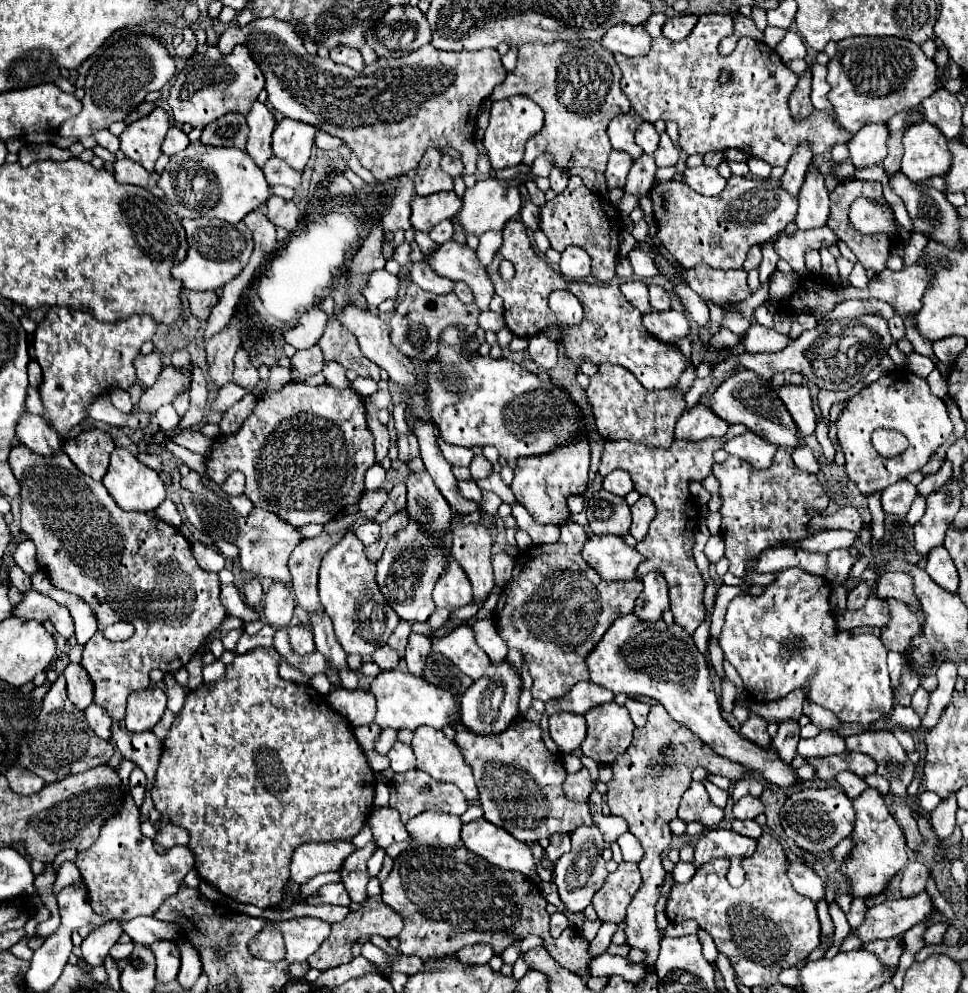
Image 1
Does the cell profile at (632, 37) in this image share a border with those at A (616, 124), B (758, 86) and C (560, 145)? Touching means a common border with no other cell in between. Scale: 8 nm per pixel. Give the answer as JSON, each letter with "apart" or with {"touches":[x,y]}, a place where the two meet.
{"A":"apart","B":{"touches":[637,56]},"C":{"touches":[607,48]}}

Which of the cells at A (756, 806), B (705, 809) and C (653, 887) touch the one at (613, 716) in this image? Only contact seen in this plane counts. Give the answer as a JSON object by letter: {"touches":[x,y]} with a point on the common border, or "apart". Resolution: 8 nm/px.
{"A":"apart","B":"apart","C":{"touches":[627,747]}}

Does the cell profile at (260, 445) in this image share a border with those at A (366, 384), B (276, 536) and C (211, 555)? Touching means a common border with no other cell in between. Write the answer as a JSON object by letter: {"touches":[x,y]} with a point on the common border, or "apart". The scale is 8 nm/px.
{"A":{"touches":[358,393]},"B":{"touches":[277,516]},"C":"apart"}

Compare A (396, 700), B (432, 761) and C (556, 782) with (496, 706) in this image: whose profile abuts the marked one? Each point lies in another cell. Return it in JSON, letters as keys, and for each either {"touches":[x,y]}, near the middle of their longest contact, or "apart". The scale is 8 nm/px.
{"A":{"touches":[458,708]},"B":"apart","C":{"touches":[484,734]}}

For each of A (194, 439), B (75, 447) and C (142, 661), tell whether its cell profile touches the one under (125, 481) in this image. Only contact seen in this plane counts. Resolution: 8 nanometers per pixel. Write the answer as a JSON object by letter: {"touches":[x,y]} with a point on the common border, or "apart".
{"A":"apart","B":{"touches":[108,463]},"C":{"touches":[118,504]}}

